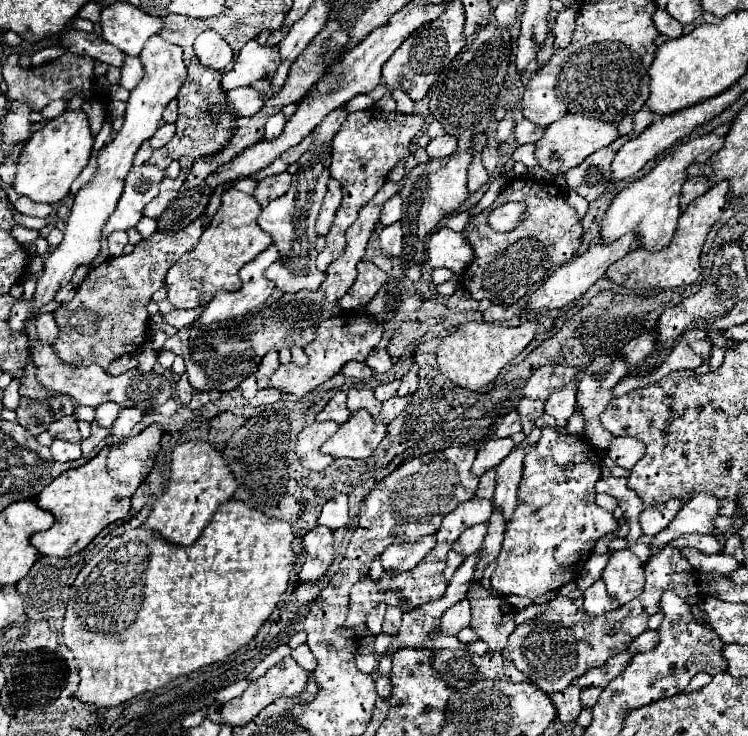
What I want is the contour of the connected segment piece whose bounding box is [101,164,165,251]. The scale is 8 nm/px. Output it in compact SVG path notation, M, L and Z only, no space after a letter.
M133 166L125 178L125 188L119 198L115 212L103 226L101 232L101 251L108 249L107 236L115 230L135 228L143 218L143 208L149 200L153 200L159 192L159 182L165 176L163 170L155 166Z

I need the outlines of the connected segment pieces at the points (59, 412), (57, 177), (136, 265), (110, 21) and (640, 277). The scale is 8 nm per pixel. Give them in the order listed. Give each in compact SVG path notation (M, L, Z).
M53 394L45 400L33 400L27 396L19 398L19 408L17 412L17 420L19 424L29 430L33 436L41 434L47 430L47 426L57 420L57 416L65 416L65 414L73 414L73 398L65 396L65 394Z
M65 110L61 116L47 120L47 124L37 130L17 160L15 192L31 198L33 202L55 204L69 194L71 182L87 166L95 136L91 134L87 116L83 110Z
M199 218L177 232L157 230L151 238L139 242L131 254L109 258L101 266L91 268L87 278L77 288L75 298L71 302L63 302L53 312L59 326L59 336L53 350L59 360L71 366L99 364L107 370L115 358L137 352L145 342L149 320L147 304L153 292L165 284L165 274L175 260L195 248L201 232L203 224Z
M113 2L101 10L103 38L127 56L139 56L149 36L161 32L161 20L149 16L129 2Z
M723 180L715 186L711 186L703 196L695 198L685 212L679 218L677 234L671 240L669 246L665 246L659 252L649 252L647 248L635 248L627 252L621 260L613 262L607 268L607 278L611 278L615 284L625 286L629 290L645 290L645 288L675 288L675 286L685 286L697 280L701 274L701 264L699 264L699 254L703 248L703 242L707 238L707 232L711 226L719 220L725 204L727 204L727 194L729 194L729 180Z

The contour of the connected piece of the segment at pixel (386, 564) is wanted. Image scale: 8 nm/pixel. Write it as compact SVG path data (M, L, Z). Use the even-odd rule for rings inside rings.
M435 534L423 536L417 542L391 544L381 554L381 564L387 572L403 572L417 566L417 562L435 546Z

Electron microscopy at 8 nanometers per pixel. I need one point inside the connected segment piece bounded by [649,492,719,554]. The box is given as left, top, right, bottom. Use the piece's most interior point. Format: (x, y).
(697, 515)

